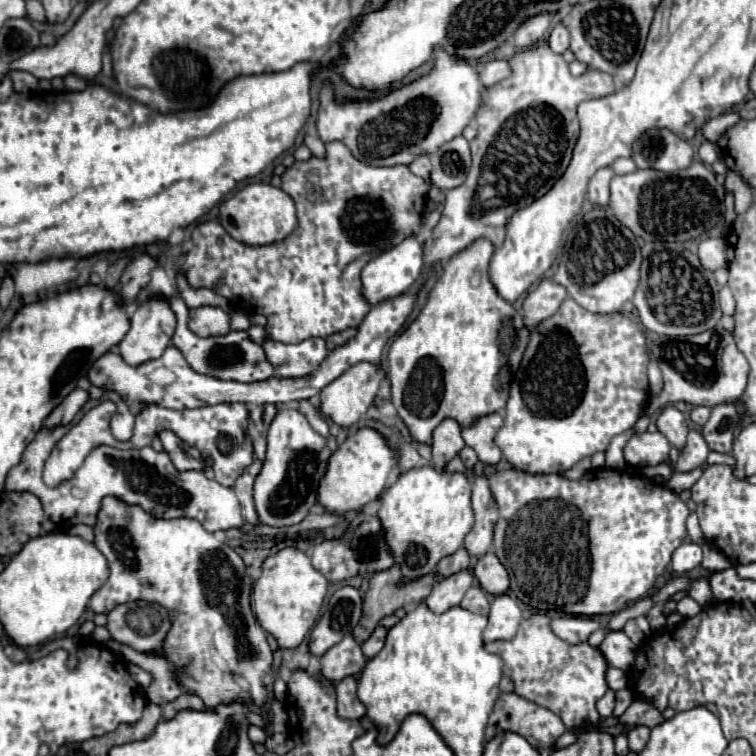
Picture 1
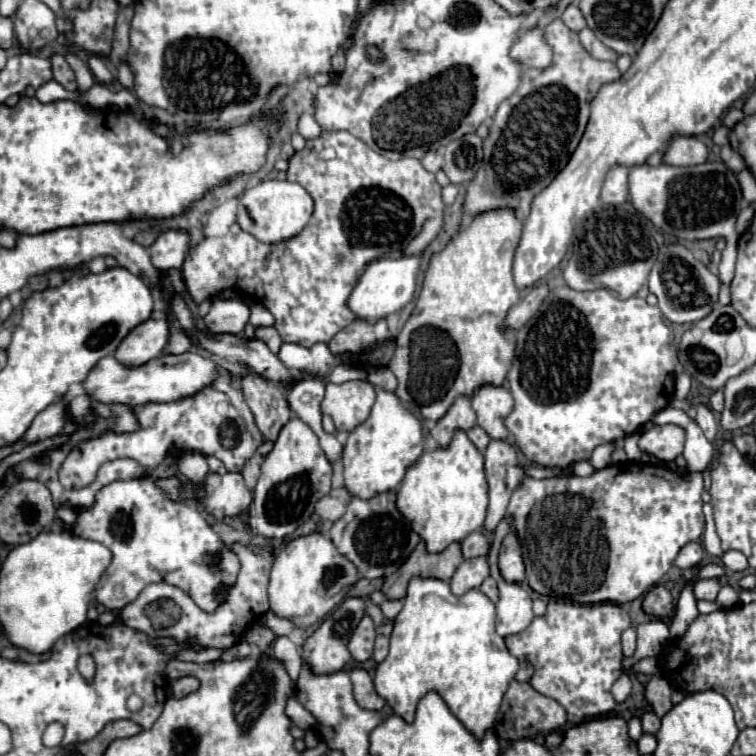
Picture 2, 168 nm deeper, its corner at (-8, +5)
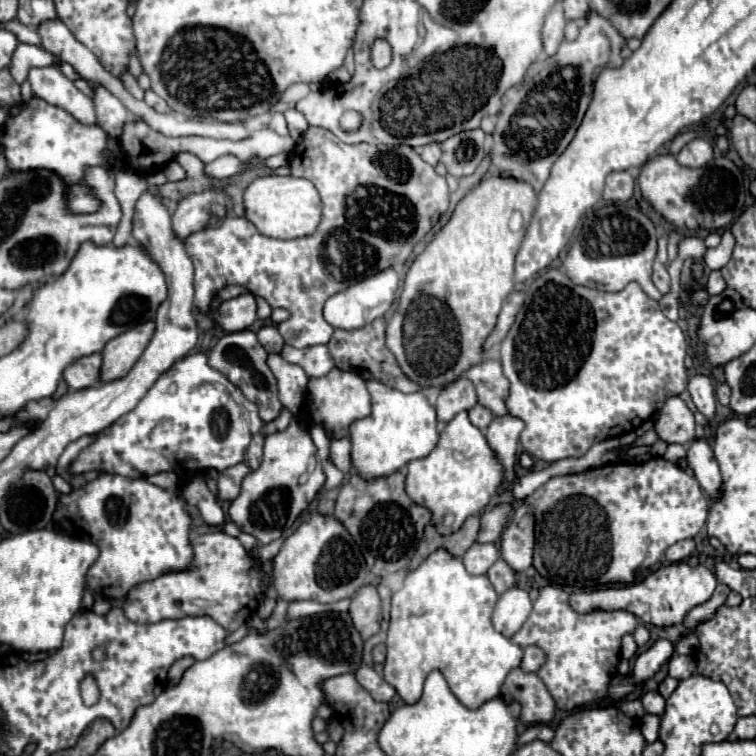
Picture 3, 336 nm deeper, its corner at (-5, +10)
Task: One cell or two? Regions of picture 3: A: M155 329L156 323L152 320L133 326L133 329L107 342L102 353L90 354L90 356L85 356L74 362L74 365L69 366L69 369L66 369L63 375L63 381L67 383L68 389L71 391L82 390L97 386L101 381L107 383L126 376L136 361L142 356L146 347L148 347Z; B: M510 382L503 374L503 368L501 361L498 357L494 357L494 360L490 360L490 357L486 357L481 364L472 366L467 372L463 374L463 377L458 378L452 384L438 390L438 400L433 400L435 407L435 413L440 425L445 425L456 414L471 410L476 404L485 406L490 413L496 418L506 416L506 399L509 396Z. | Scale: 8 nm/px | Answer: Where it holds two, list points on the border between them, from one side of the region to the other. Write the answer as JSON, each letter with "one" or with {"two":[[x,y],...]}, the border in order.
{"A":{"two":[[101,353],[101,367],[101,380]]},"B":{"two":[[463,377],[466,377],[473,385],[477,403]]}}

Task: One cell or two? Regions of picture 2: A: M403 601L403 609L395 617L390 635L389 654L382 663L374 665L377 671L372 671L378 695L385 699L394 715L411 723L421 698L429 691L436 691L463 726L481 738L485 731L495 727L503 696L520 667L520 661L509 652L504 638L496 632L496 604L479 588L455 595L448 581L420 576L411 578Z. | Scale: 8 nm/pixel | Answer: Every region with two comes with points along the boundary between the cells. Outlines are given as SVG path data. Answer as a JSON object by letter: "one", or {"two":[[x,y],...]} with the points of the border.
{"A":"one"}

